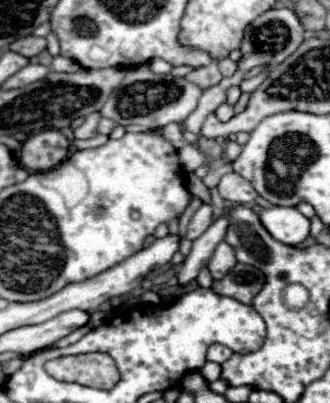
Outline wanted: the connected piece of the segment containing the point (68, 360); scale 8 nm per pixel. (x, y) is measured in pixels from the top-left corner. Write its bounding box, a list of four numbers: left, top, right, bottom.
[45,353,119,387]

